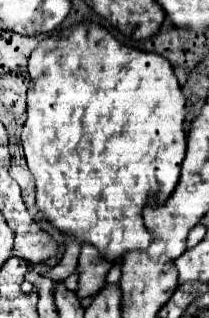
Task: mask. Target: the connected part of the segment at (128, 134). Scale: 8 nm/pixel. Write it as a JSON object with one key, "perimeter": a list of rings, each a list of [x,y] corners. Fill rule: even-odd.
{"perimeter":[[[77,22],[69,28],[63,28],[59,36],[43,38],[37,48],[33,50],[29,58],[29,92],[27,92],[27,122],[21,132],[21,142],[25,150],[25,158],[29,164],[29,170],[37,182],[37,206],[47,216],[47,220],[59,228],[67,236],[77,236],[83,240],[83,244],[93,244],[107,260],[117,260],[129,250],[145,250],[151,244],[151,234],[143,224],[143,206],[149,200],[149,194],[155,194],[159,200],[167,200],[169,194],[175,190],[179,182],[181,162],[185,156],[185,132],[183,132],[183,120],[185,120],[185,102],[183,90],[177,82],[177,76],[173,74],[173,68],[167,58],[155,52],[143,52],[137,48],[131,48],[127,44],[121,44],[107,28],[95,24],[95,22]]]}

